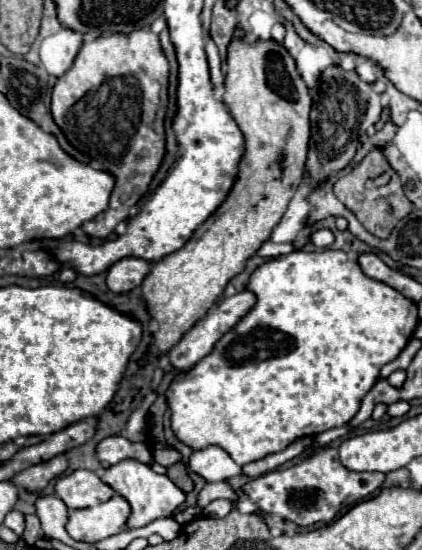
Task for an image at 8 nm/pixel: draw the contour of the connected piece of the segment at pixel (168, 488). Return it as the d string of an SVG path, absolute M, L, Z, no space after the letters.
M123 460L115 466L109 466L101 472L101 480L115 490L115 494L123 496L129 506L131 514L127 520L127 530L147 526L149 522L163 518L163 516L173 516L173 512L185 502L185 494L165 476L165 474L155 474L151 466L145 466L137 460Z

